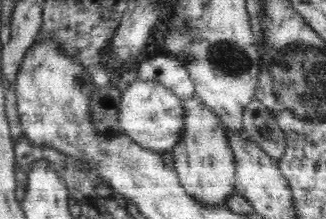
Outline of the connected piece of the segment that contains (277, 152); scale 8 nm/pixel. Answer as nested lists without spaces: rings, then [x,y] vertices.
[[[255,99],[244,108],[242,126],[243,134],[278,164],[286,150],[286,139],[272,112]]]

